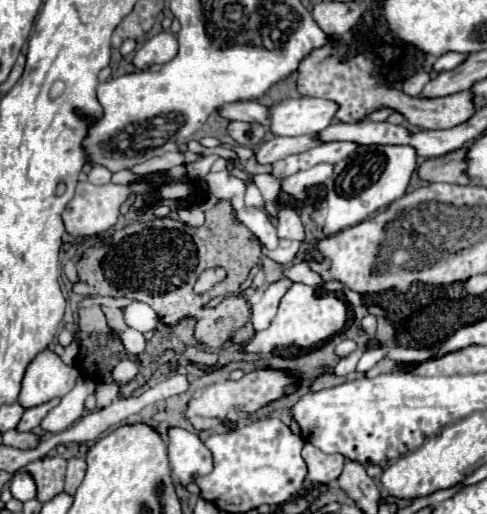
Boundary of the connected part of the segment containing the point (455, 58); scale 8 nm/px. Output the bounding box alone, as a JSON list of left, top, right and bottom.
[433,53,467,73]

